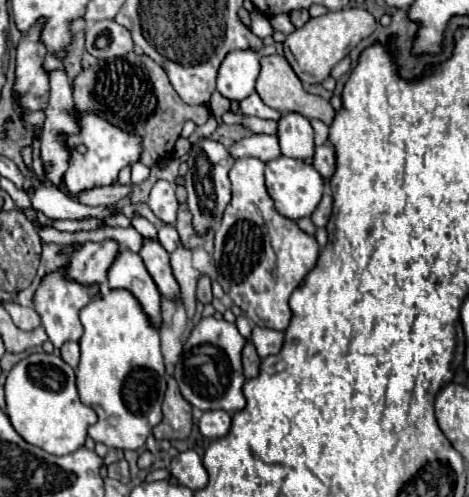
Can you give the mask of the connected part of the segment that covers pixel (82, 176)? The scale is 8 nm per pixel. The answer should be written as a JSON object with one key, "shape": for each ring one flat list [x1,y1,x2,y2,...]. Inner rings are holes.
{"shape":[[93,111,77,113,77,125,79,125,79,133,65,137,65,147,71,151,71,157,69,157,69,167,63,175,63,185,69,195,79,195,87,189,113,185,113,183,117,183,119,171,123,167,131,167,141,159,143,139,139,135,129,133,129,131,109,123,107,119,99,117],[79,145,85,145,87,151,79,153,77,151]]}

